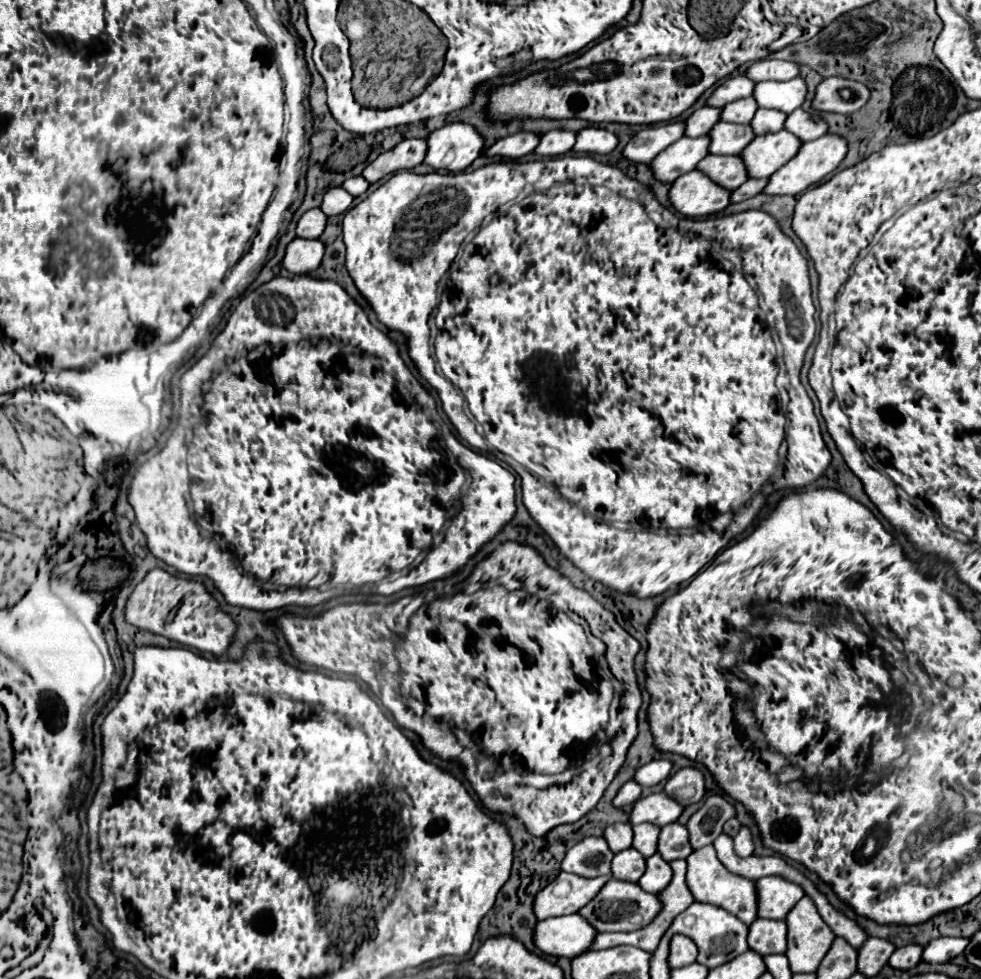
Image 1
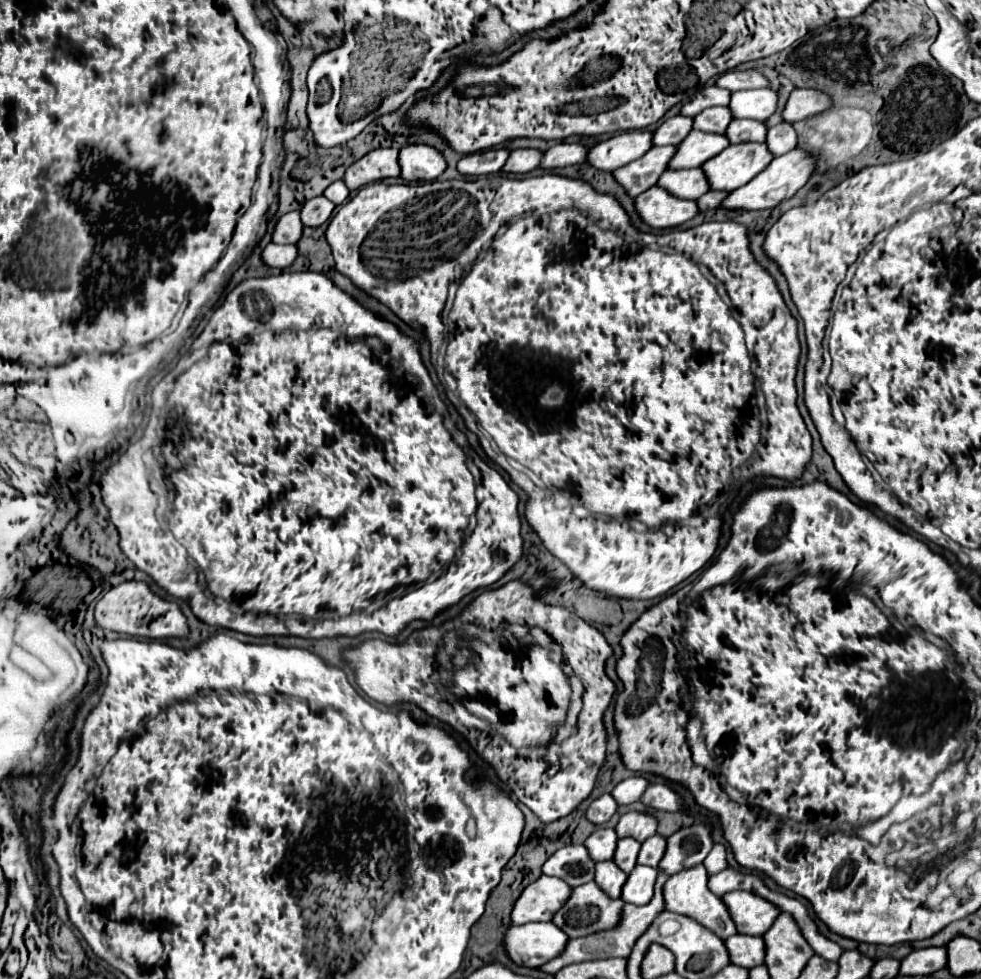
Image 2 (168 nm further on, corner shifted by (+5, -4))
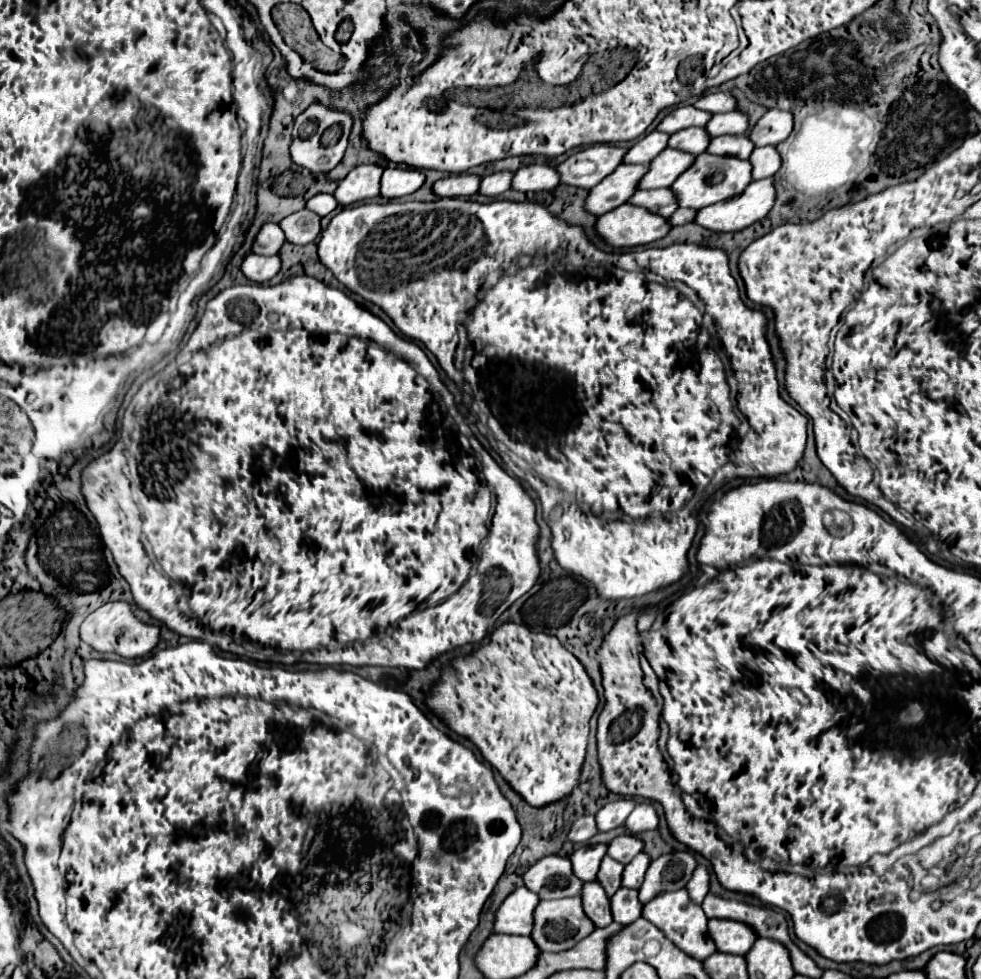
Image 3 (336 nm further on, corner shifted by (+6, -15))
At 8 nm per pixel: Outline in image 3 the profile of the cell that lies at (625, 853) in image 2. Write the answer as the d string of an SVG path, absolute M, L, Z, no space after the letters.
M604 856L602 858L602 864L600 864L600 870L598 870L598 884L602 884L604 892L608 896L612 896L618 888L620 888L620 882L622 882L622 864L612 860L610 856Z

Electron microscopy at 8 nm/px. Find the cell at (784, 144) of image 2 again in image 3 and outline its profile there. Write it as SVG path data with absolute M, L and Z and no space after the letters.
M762 146L754 148L750 154L750 164L752 164L752 180L762 180L770 178L778 172L780 168L780 154L776 152L774 146Z

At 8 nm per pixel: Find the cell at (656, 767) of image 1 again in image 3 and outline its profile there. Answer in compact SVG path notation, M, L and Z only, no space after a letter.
M616 800L606 804L598 814L596 814L596 824L598 832L608 832L624 824L628 814L634 810L634 802L630 800Z

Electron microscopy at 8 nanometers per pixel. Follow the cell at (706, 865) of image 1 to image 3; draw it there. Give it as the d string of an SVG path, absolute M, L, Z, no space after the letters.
M686 888L676 890L676 892L668 892L662 896L656 896L654 900L650 900L644 908L642 908L642 918L646 918L648 922L652 922L658 930L664 932L664 936L678 948L682 948L682 952L694 956L696 960L706 960L710 954L716 952L714 942L710 940L708 932L706 932L706 924L708 918L704 916L702 908L698 904L694 904L688 898Z

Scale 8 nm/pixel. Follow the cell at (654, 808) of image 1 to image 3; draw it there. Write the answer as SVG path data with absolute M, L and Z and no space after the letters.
M626 834L626 836L618 836L610 842L608 846L608 856L618 860L620 864L628 864L638 852L642 852L644 844L638 836L632 836L632 834Z

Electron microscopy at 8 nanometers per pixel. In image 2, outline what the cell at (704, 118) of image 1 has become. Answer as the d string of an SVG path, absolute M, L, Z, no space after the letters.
M675 115L671 119L667 119L653 135L653 145L679 145L679 141L683 141L683 137L687 137L687 133L691 133L693 129L693 119L691 117L683 117L683 115Z

